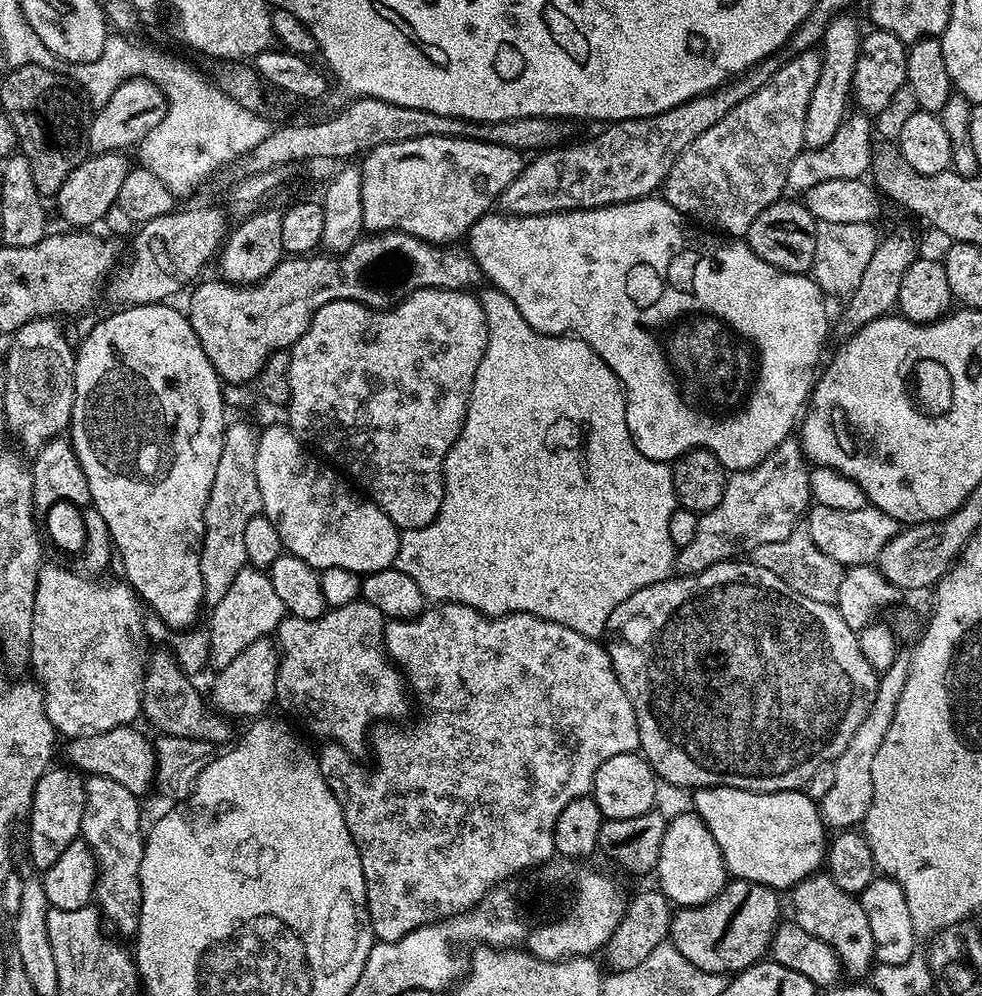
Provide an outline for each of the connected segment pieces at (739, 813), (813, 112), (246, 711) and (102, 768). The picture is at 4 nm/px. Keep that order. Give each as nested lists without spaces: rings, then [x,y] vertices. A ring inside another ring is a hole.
[[[698,788],[695,789],[694,796],[696,796],[696,805],[694,811],[696,815],[702,818],[702,822],[710,830],[710,834],[714,834],[714,842],[718,842],[720,852],[724,856],[725,869],[735,879],[749,880],[755,884],[764,884],[767,888],[775,888],[777,890],[791,890],[805,880],[807,876],[813,875],[817,871],[816,868],[825,863],[826,860],[826,836],[824,840],[824,832],[826,832],[826,825],[824,819],[820,817],[820,810],[817,801],[808,796],[807,791],[797,790],[794,792],[751,792],[750,790],[742,790],[741,788]]]
[[[848,14],[835,15],[826,26],[824,39],[818,45],[822,58],[822,74],[818,74],[814,94],[810,94],[810,106],[806,106],[806,127],[802,129],[805,149],[826,146],[826,142],[830,142],[834,134],[838,134],[838,126],[842,126],[845,116],[849,115],[852,78],[860,53],[861,39],[862,32],[856,29],[855,22]]]
[[[263,638],[251,642],[246,650],[229,665],[219,669],[212,680],[212,696],[210,704],[215,711],[225,717],[248,716],[247,718],[260,718],[276,699],[276,675],[280,669],[280,650],[277,641],[272,638]]]
[[[136,726],[106,730],[89,736],[74,736],[67,741],[67,763],[81,774],[114,778],[120,786],[126,786],[137,796],[143,797],[147,788],[153,787],[156,778],[156,749],[151,739],[147,740]]]

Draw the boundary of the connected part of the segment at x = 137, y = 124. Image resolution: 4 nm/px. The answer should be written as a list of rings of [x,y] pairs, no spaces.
[[[127,80],[110,96],[110,102],[95,109],[92,124],[88,127],[88,147],[93,153],[118,152],[139,145],[140,141],[162,122],[168,103],[164,91],[149,80]]]

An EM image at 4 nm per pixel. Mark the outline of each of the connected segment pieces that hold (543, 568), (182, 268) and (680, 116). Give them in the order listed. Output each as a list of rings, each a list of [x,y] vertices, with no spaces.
[[[491,286],[485,288],[484,293],[479,293],[478,299],[482,310],[486,314],[488,341],[486,342],[486,350],[482,354],[482,362],[478,362],[478,370],[474,374],[474,386],[470,394],[468,413],[464,419],[464,425],[458,434],[458,438],[452,443],[444,459],[444,497],[442,498],[442,506],[438,510],[436,517],[426,526],[422,526],[421,528],[405,528],[401,531],[400,545],[398,546],[398,554],[396,555],[394,567],[402,570],[402,574],[410,574],[410,578],[414,578],[414,582],[418,582],[418,590],[422,590],[425,601],[439,602],[441,604],[465,604],[474,610],[483,612],[486,616],[509,616],[511,612],[525,612],[526,614],[534,614],[538,618],[549,620],[555,624],[570,626],[570,630],[578,630],[578,634],[582,634],[583,636],[600,638],[603,637],[604,627],[610,618],[610,614],[614,614],[614,610],[623,600],[630,598],[630,594],[634,594],[638,590],[642,590],[651,584],[657,584],[658,582],[669,579],[669,577],[673,575],[678,549],[674,546],[674,542],[670,542],[670,514],[674,514],[674,510],[678,505],[676,495],[674,494],[672,470],[665,461],[646,458],[638,450],[638,446],[634,446],[632,435],[626,426],[624,385],[621,384],[620,379],[614,374],[614,370],[610,370],[610,366],[606,366],[604,359],[602,359],[585,340],[580,340],[577,336],[571,334],[547,336],[538,330],[534,330],[526,322],[526,318],[522,318],[522,314],[518,314],[518,306],[514,306],[514,302],[510,302],[510,298],[506,298],[504,292],[500,292]]]
[[[216,208],[180,211],[167,212],[162,218],[154,218],[139,225],[138,231],[130,240],[132,257],[124,269],[121,267],[115,273],[114,283],[111,285],[112,296],[117,300],[117,305],[135,306],[171,301],[171,296],[182,291],[184,287],[187,289],[201,275],[199,272],[203,270],[204,263],[211,256],[213,259],[217,255],[230,228],[229,217]]]
[[[779,55],[768,56],[765,60],[755,64],[752,68],[748,68],[739,76],[728,81],[727,84],[721,84],[715,88],[713,92],[707,92],[705,96],[695,96],[692,100],[682,102],[678,106],[674,106],[670,110],[666,110],[662,114],[654,114],[646,118],[634,118],[633,120],[617,120],[609,123],[605,132],[600,132],[597,136],[592,136],[589,140],[582,144],[572,146],[570,148],[562,148],[563,146],[552,146],[547,150],[541,151],[539,154],[533,155],[531,159],[525,163],[524,169],[518,174],[518,178],[514,178],[514,182],[510,182],[510,186],[506,186],[506,190],[502,190],[498,201],[498,208],[501,213],[511,214],[514,216],[547,216],[550,212],[576,212],[579,208],[601,208],[602,206],[610,206],[611,204],[621,204],[622,202],[630,202],[631,200],[643,200],[644,197],[653,195],[663,185],[664,179],[670,174],[670,170],[674,166],[674,162],[686,150],[686,146],[690,146],[690,142],[694,142],[694,138],[698,138],[698,134],[706,134],[706,130],[710,130],[710,126],[714,126],[714,122],[718,122],[722,118],[726,118],[726,114],[730,110],[734,110],[734,106],[738,106],[738,102],[742,102],[746,98],[750,98],[750,94],[754,94],[764,83],[771,78],[773,74],[780,69],[782,63]]]

